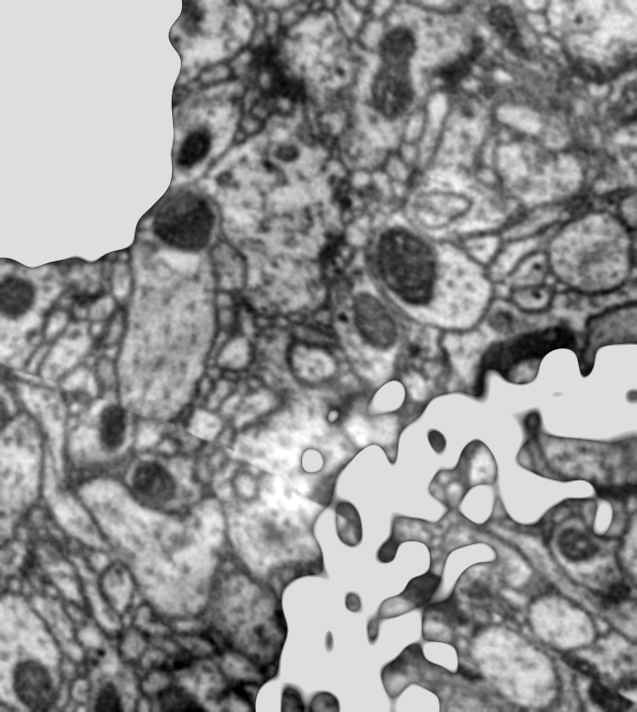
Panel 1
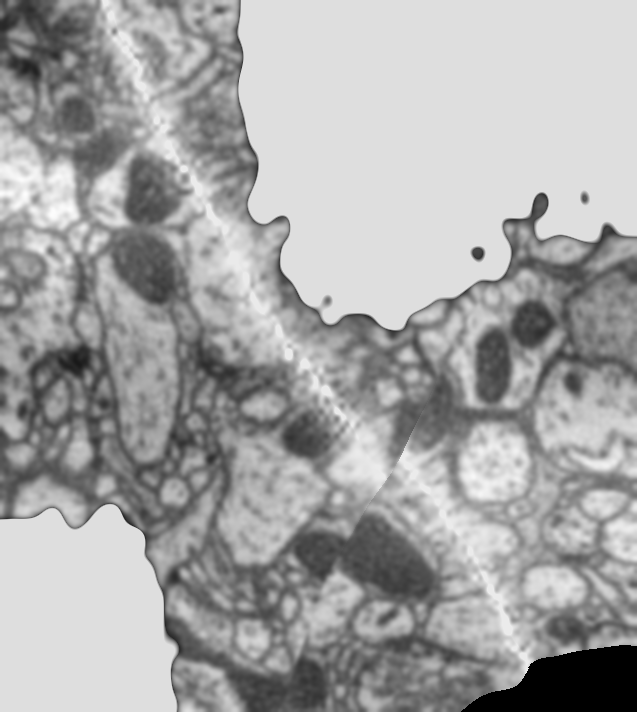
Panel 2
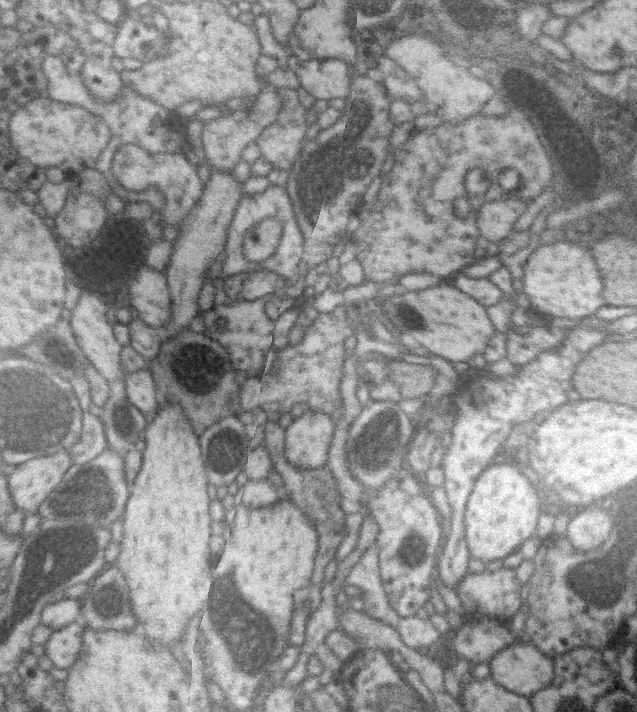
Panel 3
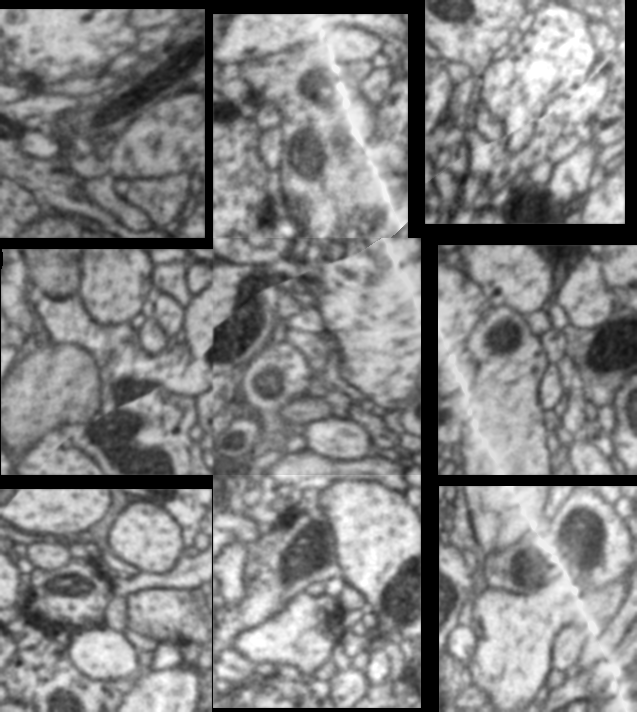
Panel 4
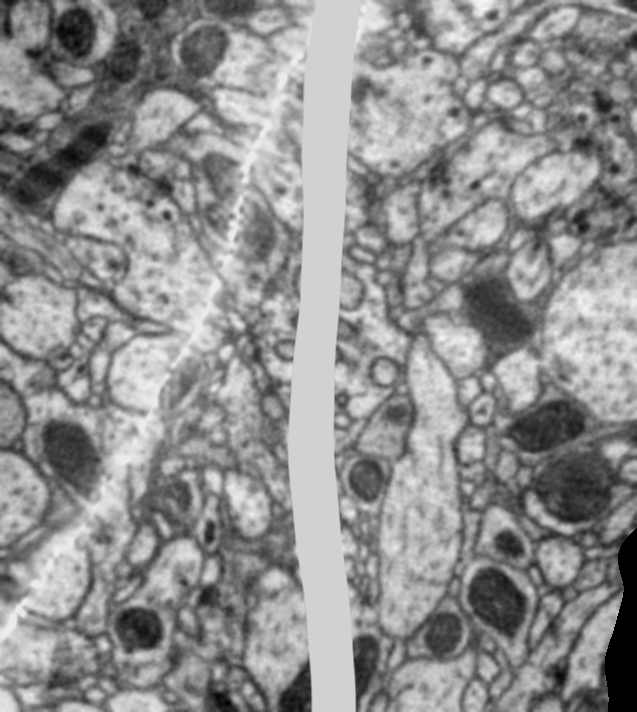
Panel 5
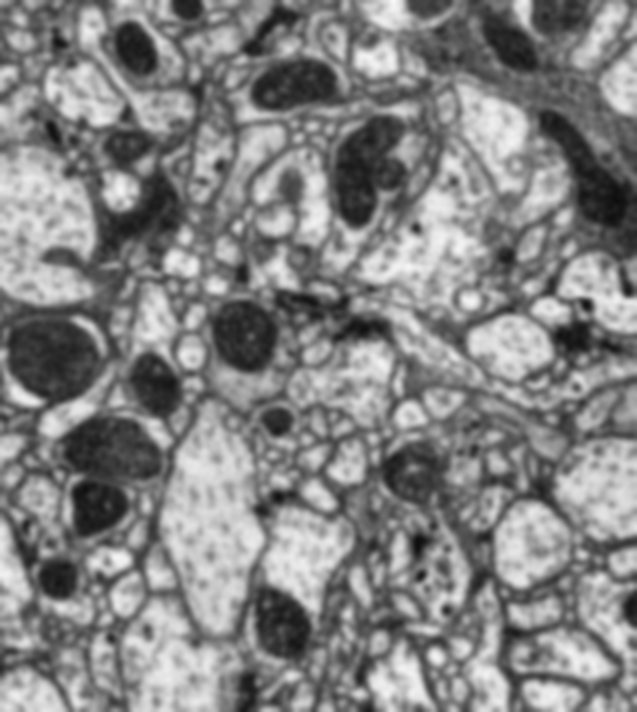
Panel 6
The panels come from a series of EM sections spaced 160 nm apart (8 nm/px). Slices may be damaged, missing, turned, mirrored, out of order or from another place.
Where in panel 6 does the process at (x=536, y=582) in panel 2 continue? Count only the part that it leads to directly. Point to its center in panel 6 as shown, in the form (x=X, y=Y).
(x=558, y=698)

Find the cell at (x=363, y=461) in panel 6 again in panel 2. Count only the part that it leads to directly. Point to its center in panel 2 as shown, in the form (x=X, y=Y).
(x=263, y=406)

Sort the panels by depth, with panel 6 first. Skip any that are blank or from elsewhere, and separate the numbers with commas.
6, 3, 5, 4, 1, 2

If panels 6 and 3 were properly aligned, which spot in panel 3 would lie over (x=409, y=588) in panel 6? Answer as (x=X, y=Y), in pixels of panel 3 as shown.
(x=377, y=579)

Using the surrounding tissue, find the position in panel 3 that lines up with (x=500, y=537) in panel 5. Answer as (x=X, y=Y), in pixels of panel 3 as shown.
(x=94, y=480)

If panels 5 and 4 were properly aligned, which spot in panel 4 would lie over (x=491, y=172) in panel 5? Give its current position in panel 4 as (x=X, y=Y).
(x=559, y=63)

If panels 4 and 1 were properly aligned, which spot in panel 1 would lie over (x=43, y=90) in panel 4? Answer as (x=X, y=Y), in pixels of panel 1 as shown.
(x=631, y=71)

